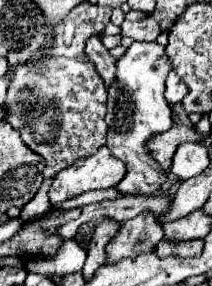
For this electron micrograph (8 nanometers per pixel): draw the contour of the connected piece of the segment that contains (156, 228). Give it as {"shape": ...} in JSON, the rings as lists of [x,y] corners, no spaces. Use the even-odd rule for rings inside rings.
{"shape":[[[142,213],[126,223],[122,223],[118,235],[108,243],[108,261],[114,263],[122,257],[138,257],[138,253],[152,253],[158,241],[164,237],[162,227],[154,221],[150,213]]]}

